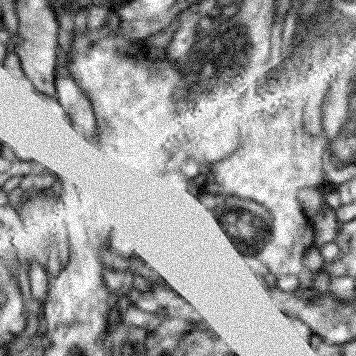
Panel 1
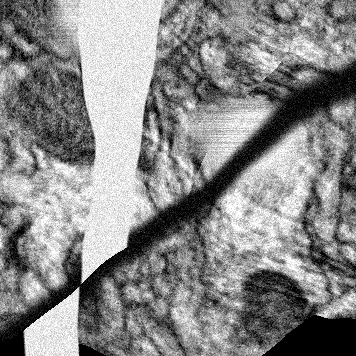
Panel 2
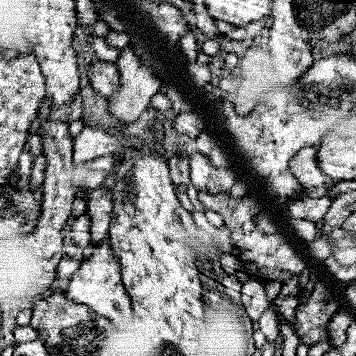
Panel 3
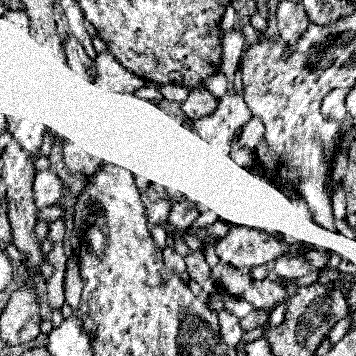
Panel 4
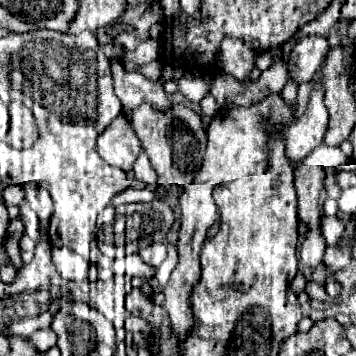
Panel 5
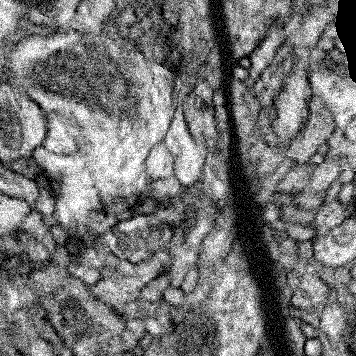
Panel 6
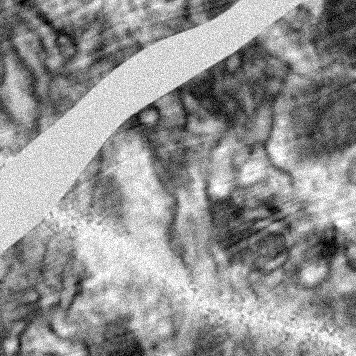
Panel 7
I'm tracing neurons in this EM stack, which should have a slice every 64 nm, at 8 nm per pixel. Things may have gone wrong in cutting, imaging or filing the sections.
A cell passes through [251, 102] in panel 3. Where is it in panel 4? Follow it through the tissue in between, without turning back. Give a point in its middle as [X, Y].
[291, 23]

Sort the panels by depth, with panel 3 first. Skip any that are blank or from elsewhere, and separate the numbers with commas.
3, 4, 6, 7, 5, 2, 1

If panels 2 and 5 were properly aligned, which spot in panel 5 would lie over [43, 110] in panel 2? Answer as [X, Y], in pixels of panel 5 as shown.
[44, 71]

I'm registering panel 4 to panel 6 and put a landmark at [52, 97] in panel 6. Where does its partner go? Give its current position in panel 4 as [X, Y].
[347, 69]

